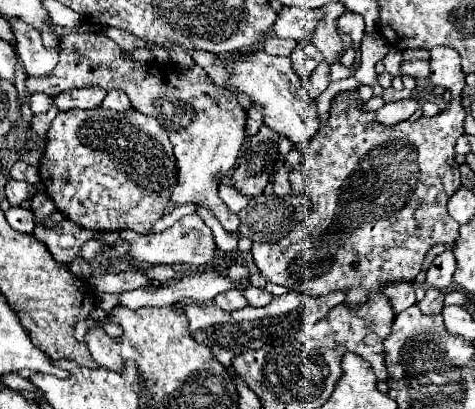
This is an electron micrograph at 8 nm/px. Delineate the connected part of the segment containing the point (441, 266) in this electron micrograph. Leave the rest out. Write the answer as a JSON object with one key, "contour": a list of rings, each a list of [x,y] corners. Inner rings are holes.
{"contour":[[[443,251],[441,255],[435,257],[435,263],[427,269],[427,279],[425,283],[435,287],[435,289],[449,289],[453,283],[453,273],[457,269],[457,261],[453,251]]]}

